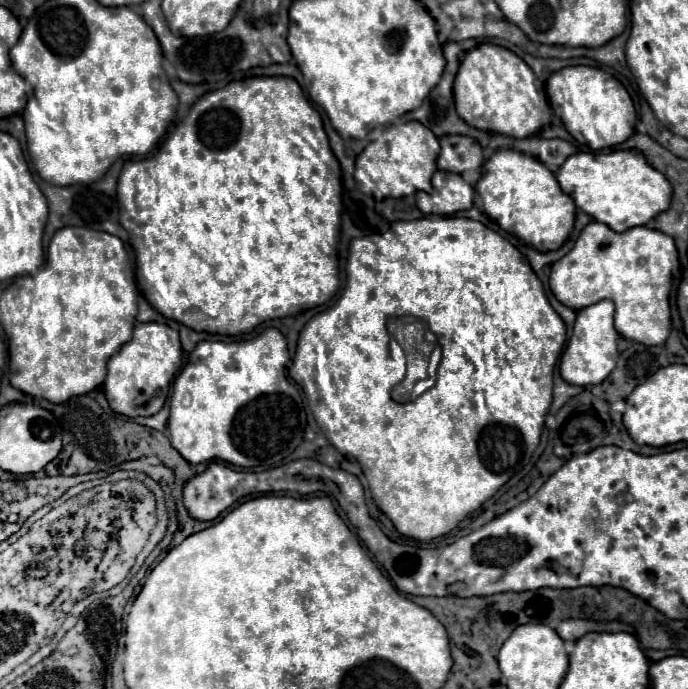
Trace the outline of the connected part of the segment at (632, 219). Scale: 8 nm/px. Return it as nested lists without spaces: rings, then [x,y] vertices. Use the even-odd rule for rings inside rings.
[[[610,151],[610,153],[574,153],[556,173],[560,189],[570,195],[577,211],[584,211],[614,231],[626,231],[646,225],[658,213],[670,207],[672,187],[668,179],[656,171],[640,151]]]

